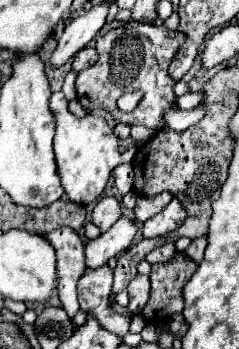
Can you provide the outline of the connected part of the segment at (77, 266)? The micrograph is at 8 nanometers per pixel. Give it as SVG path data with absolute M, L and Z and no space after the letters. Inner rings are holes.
M62 226L56 232L50 232L48 242L54 246L58 256L58 276L60 276L60 300L62 308L68 312L68 316L74 316L78 312L78 292L76 282L86 270L86 258L84 258L84 240L82 236Z

